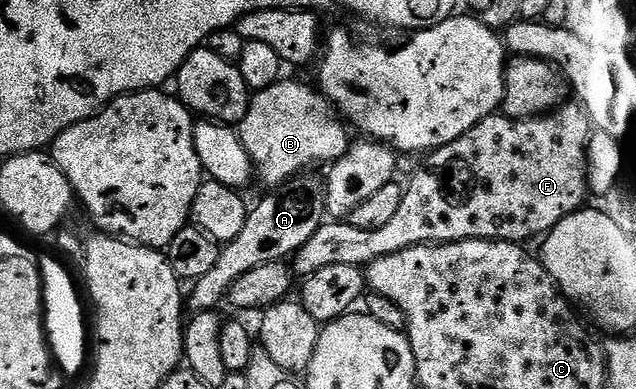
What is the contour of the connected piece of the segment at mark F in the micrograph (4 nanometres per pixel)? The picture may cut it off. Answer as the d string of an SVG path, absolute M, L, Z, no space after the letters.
M582 110L563 111L560 115L556 113L548 113L545 115L536 115L534 119L509 119L502 113L496 113L483 119L477 125L473 125L473 129L469 129L461 137L457 137L457 141L453 141L444 147L438 147L435 151L430 152L426 156L427 159L423 163L423 167L419 167L411 175L411 180L405 183L403 187L403 196L401 197L401 205L397 205L397 213L393 218L381 225L381 229L357 229L357 225L353 225L349 221L325 221L317 229L317 233L313 233L309 237L309 241L305 241L305 245L301 245L299 251L293 256L293 271L296 276L306 277L317 273L317 269L326 269L329 265L353 265L354 267L363 269L367 264L372 263L377 257L385 257L389 253L399 253L401 249L409 249L416 247L422 243L456 243L457 241L469 241L470 239L493 239L505 243L526 244L526 239L531 239L534 235L538 237L546 236L548 231L552 231L566 215L571 214L580 206L579 194L582 193L582 181L579 180L579 146L581 148L589 137L589 124L587 116Z

